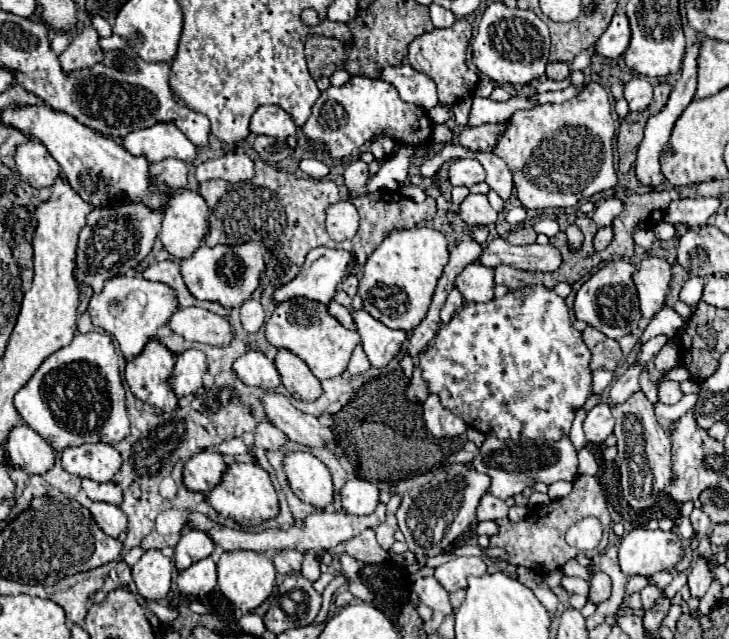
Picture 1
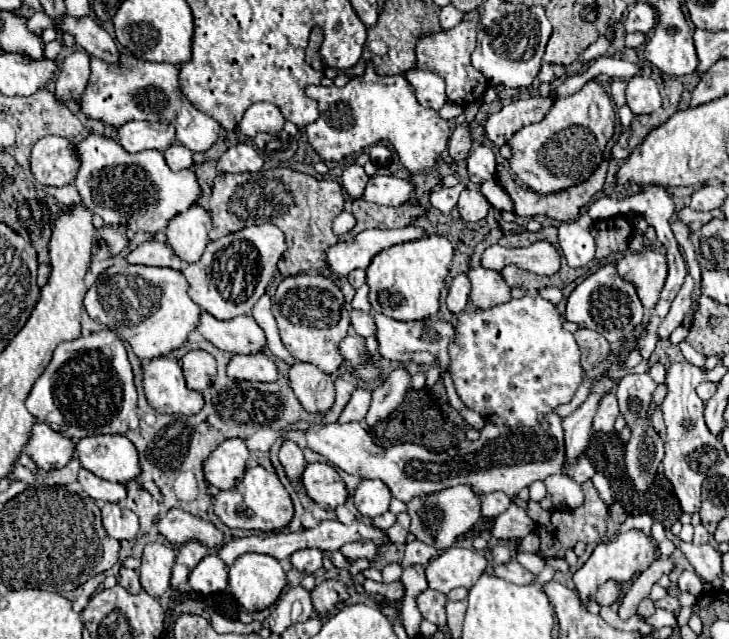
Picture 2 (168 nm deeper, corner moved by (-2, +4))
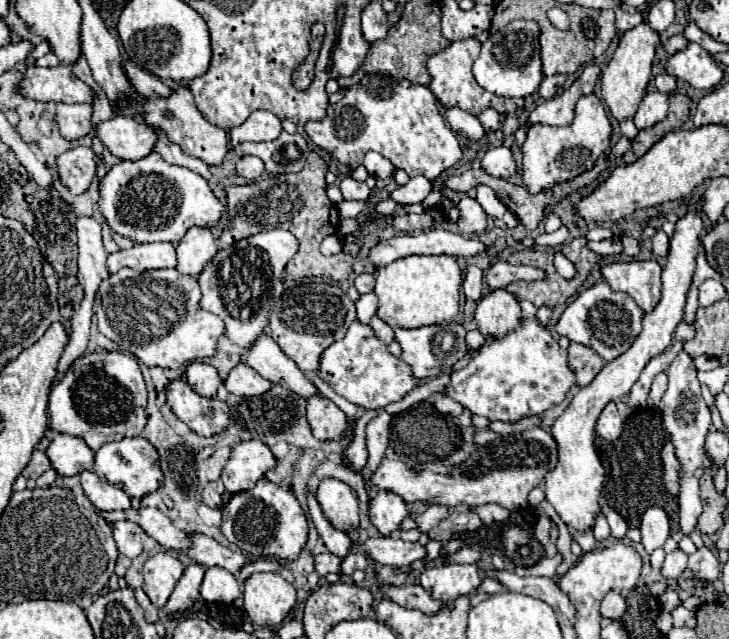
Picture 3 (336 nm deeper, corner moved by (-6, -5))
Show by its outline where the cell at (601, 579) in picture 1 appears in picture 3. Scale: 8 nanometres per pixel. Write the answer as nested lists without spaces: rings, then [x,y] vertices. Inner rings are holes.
[[[610,591],[604,599],[602,599],[602,607],[600,607],[600,613],[602,617],[610,617],[610,619],[620,619],[622,613],[626,611],[626,601],[620,593],[616,591]]]

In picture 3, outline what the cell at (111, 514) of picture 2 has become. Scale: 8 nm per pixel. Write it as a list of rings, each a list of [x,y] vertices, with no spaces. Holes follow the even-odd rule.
[[[116,521],[112,525],[112,533],[114,533],[114,541],[116,547],[122,555],[134,559],[136,555],[142,553],[142,537],[144,531],[140,525],[132,523],[132,521]]]

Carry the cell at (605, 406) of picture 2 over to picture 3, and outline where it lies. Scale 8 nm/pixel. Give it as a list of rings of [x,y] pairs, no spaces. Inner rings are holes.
[[[614,401],[604,407],[604,411],[602,411],[602,415],[600,415],[598,423],[596,423],[596,433],[606,441],[614,441],[614,439],[620,437],[620,433],[622,433],[622,417],[620,417]]]

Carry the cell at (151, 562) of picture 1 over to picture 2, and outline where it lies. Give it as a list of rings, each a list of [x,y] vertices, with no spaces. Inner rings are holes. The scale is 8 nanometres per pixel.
[[[160,542],[146,544],[140,564],[140,584],[150,596],[160,598],[170,588],[170,572],[174,560],[176,560],[174,548],[168,548],[166,544]]]

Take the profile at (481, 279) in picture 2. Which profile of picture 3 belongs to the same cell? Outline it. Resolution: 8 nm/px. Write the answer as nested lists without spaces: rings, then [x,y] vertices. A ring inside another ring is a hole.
[[[494,289],[486,293],[476,307],[476,323],[482,335],[502,337],[522,321],[520,305],[506,289]]]

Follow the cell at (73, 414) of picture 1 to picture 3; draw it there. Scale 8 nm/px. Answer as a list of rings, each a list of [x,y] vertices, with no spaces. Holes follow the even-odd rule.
[[[94,351],[78,357],[66,375],[52,387],[48,399],[48,427],[58,433],[68,433],[82,439],[92,451],[98,451],[108,441],[138,437],[146,425],[146,385],[138,369],[138,359],[126,351]]]

